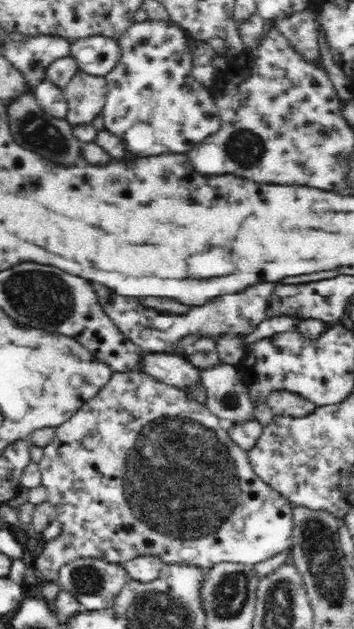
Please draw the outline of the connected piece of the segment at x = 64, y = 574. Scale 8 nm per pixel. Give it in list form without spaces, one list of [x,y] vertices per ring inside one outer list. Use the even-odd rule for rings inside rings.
[[[77,556],[58,569],[58,585],[73,594],[83,610],[103,610],[113,607],[117,594],[128,581],[125,568],[120,563],[109,563],[107,560],[89,556]]]

